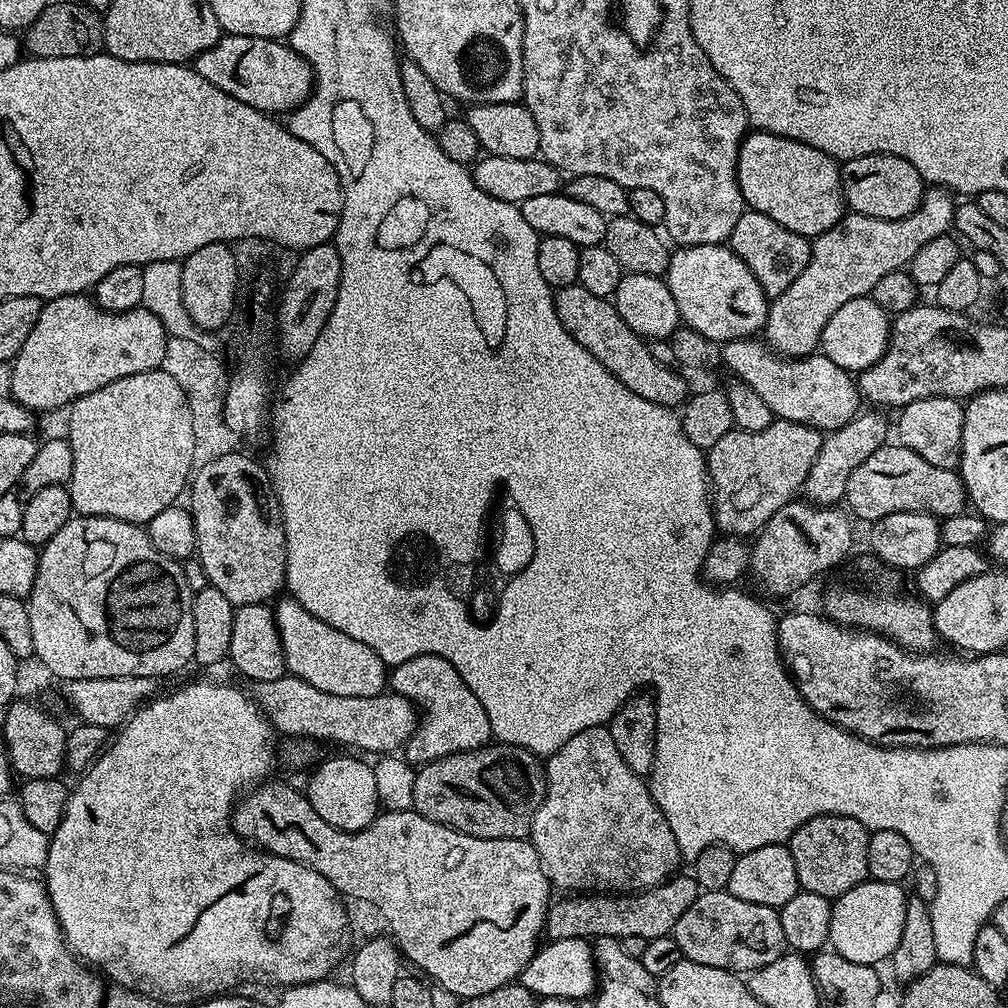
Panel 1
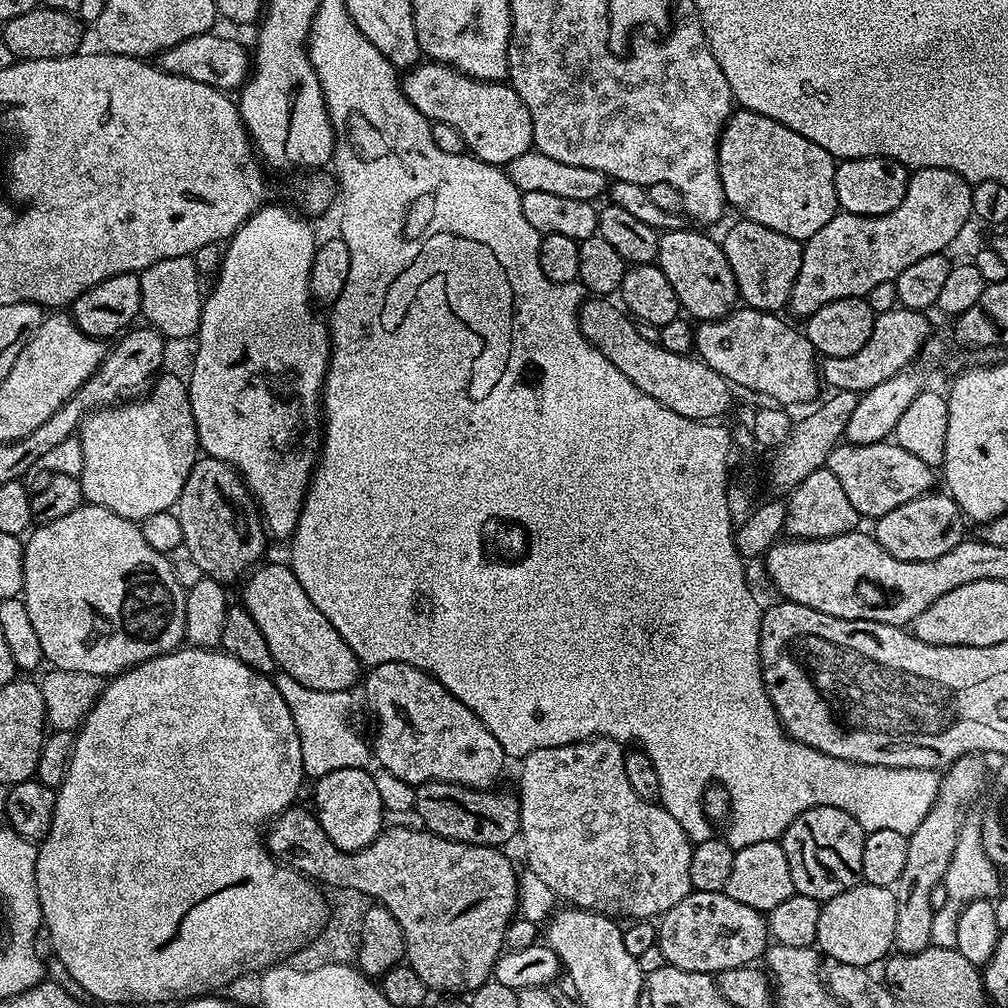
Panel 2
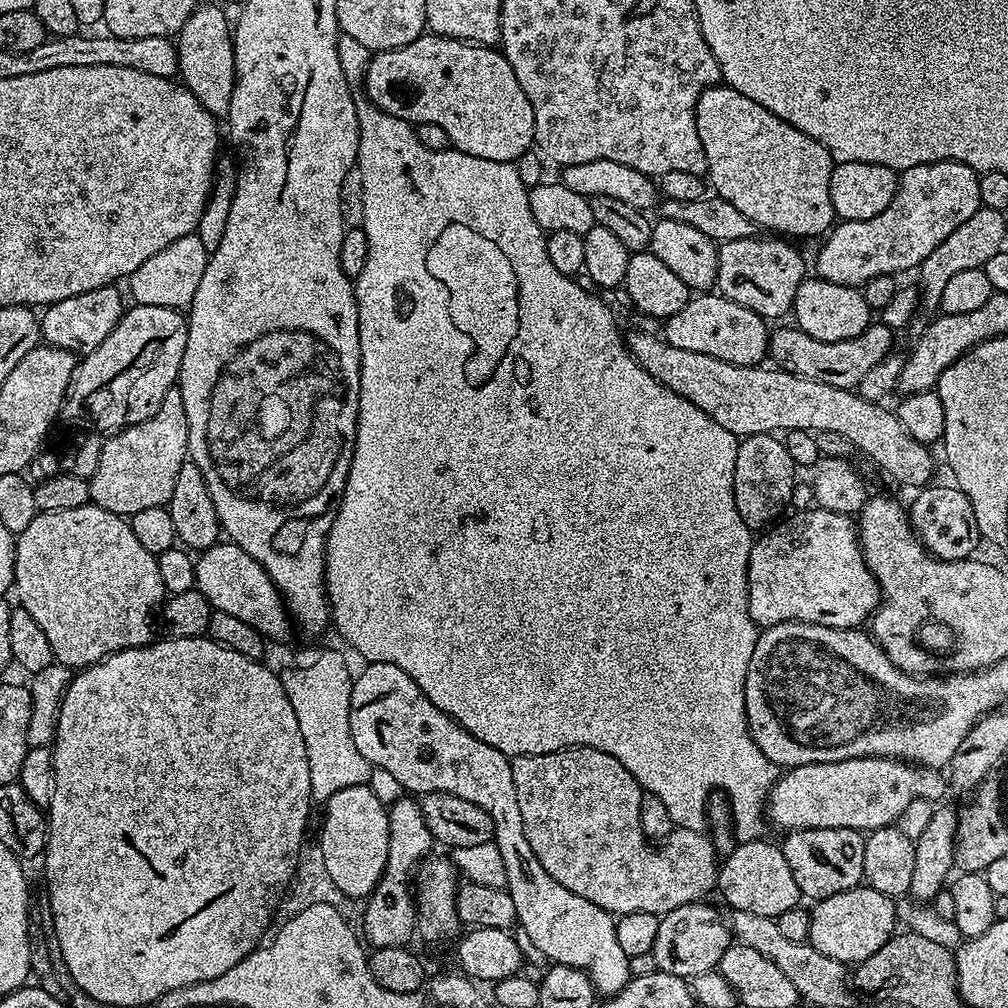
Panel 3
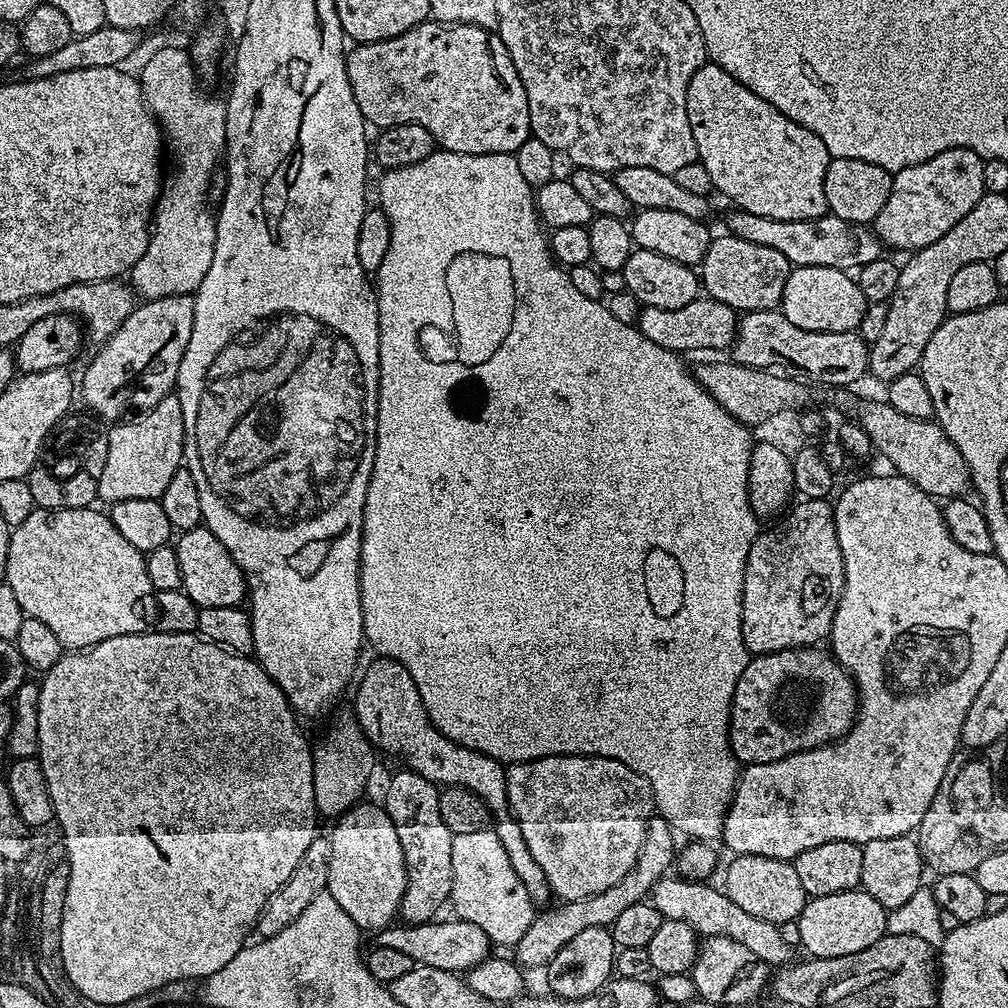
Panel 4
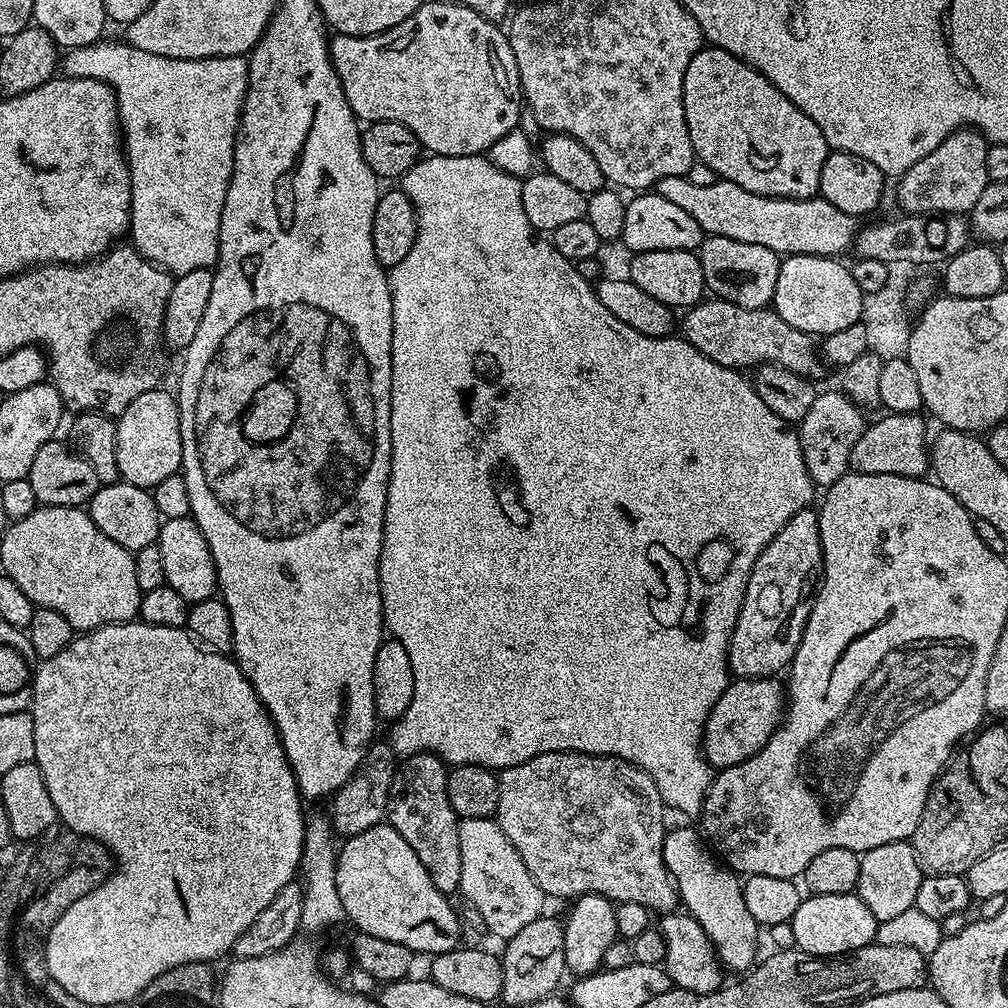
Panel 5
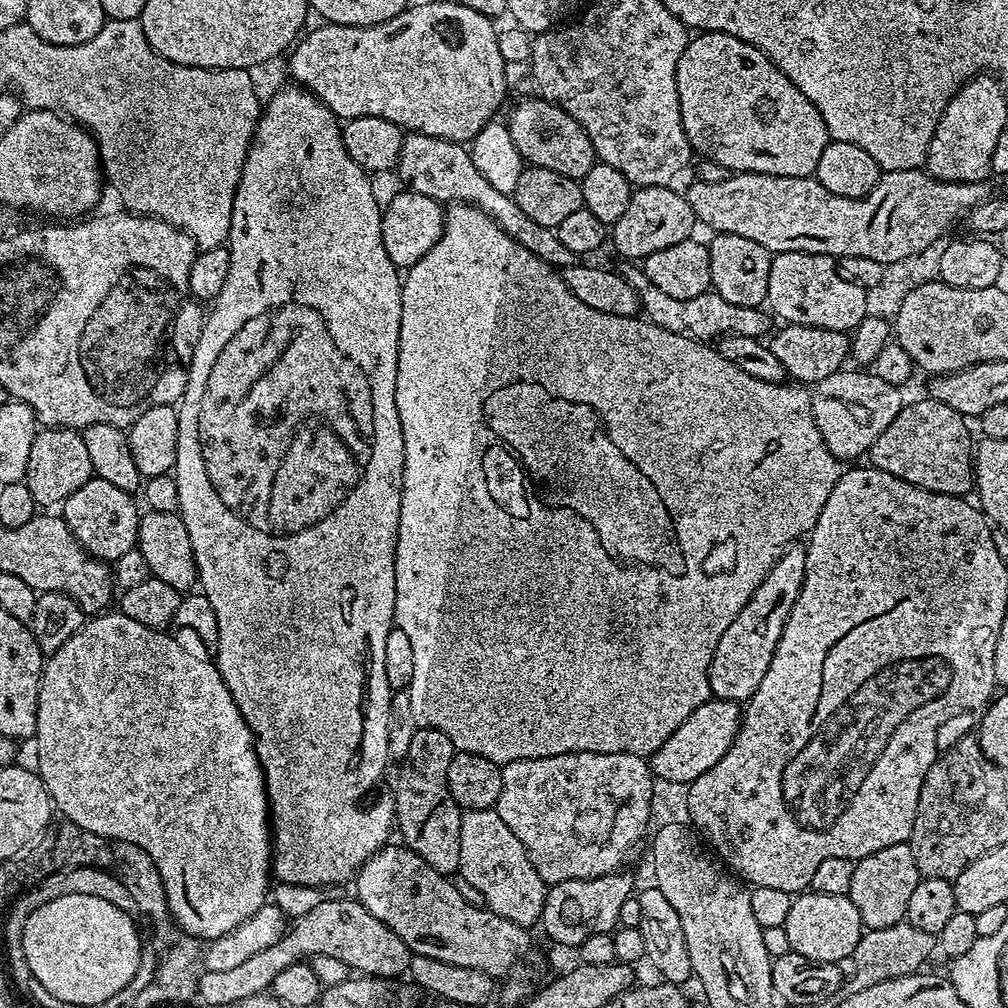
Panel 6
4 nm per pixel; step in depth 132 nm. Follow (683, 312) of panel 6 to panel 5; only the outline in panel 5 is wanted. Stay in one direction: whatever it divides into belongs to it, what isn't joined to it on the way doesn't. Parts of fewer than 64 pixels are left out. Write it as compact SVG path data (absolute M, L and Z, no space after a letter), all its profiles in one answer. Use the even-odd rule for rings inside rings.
M708 298L687 309L683 316L684 321L681 324L679 321L678 324L683 339L688 340L690 346L697 348L706 358L718 362L718 366L726 366L737 370L745 370L744 368L752 370L761 364L773 364L774 366L782 366L786 370L794 370L794 374L809 378L816 378L816 375L820 372L822 360L818 355L817 345L816 348L812 345L815 344L813 337L794 326L790 326L790 322L783 320L771 307L747 308L719 298Z

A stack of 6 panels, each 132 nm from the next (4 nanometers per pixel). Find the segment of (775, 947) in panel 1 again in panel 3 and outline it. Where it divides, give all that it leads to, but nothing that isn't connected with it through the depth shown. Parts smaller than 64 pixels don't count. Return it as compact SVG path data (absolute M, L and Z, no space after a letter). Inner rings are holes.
M697 902L678 906L660 917L658 938L654 938L652 953L659 971L690 978L694 974L713 971L733 940L729 925L720 921L719 914L708 902Z

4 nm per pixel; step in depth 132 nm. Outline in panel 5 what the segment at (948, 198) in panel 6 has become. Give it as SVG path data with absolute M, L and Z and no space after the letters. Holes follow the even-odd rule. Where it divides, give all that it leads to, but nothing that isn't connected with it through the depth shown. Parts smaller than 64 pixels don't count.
M687 176L662 178L654 191L681 210L686 210L700 229L710 236L734 238L738 242L754 242L778 254L793 256L839 257L853 247L858 231L857 217L842 214L838 206L830 206L819 195L808 200L791 200L777 196L759 196L734 186L734 182L717 179L714 186L694 186Z

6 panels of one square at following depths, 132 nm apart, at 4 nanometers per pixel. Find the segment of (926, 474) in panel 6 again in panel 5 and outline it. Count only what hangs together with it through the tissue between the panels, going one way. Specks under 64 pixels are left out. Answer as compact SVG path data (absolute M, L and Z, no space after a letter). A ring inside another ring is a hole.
M889 413L885 417L876 421L874 424L869 423L859 440L854 444L850 452L849 469L854 472L864 474L894 474L895 476L904 477L923 477L930 468L930 450L928 447L928 437L926 438L926 426L919 413L910 415L898 415Z

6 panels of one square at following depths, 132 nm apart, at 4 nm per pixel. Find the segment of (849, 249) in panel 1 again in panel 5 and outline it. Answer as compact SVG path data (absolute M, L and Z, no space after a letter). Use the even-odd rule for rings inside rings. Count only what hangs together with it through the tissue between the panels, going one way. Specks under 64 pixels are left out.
M960 128L951 132L942 142L910 170L899 177L896 200L908 214L940 216L941 214L968 214L978 202L982 190L990 183L986 174L986 150L989 141L974 128Z

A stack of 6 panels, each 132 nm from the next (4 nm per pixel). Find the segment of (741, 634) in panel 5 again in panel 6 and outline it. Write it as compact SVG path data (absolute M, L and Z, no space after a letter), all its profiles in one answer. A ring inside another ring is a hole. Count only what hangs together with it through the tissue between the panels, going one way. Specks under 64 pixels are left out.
M793 542L784 549L778 562L774 562L770 574L762 578L758 590L750 594L750 602L742 606L738 618L734 618L726 634L722 634L718 650L714 650L714 658L708 667L708 677L715 699L747 702L756 693L766 670L770 670L770 658L774 658L778 638L782 638L786 618L790 618L790 610L794 610L794 602L802 590L805 574L804 548Z

